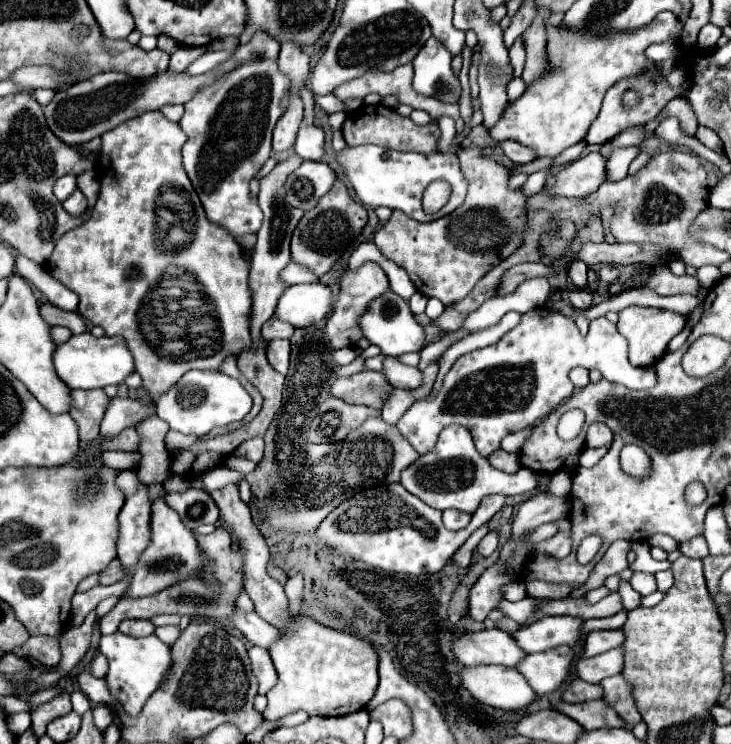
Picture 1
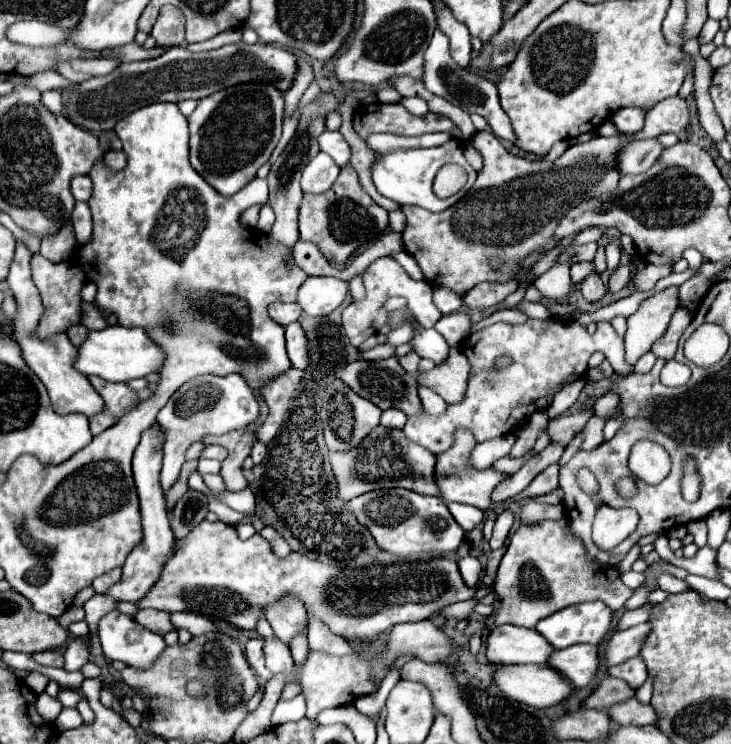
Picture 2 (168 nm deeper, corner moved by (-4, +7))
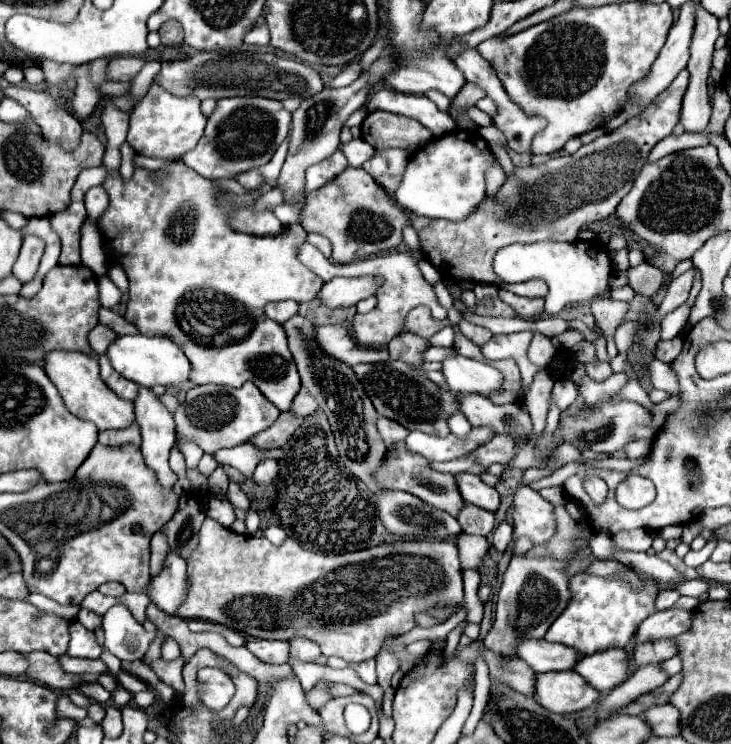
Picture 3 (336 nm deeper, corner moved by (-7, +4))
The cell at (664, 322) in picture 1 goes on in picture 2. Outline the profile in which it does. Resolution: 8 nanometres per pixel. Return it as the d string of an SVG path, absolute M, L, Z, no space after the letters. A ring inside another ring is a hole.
M668 287L650 299L646 299L638 311L628 317L626 331L626 363L634 365L644 353L650 351L652 343L660 339L676 311L678 287Z

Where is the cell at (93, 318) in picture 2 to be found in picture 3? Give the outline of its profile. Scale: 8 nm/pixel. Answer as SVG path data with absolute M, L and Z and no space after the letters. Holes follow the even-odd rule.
M99 308L99 324L109 326L117 336L123 334L137 334L137 328L133 324L129 324L121 314L107 310L107 308Z

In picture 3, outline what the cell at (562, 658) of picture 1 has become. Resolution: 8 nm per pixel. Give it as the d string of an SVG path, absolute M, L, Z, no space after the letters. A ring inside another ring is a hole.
M607 648L603 652L587 654L575 664L575 672L583 676L599 692L609 692L623 680L627 680L629 656L621 648Z

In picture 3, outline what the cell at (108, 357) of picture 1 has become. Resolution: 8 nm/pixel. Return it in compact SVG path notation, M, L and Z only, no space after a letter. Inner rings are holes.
M143 334L119 336L107 348L107 358L121 376L125 376L127 380L133 380L139 386L147 386L147 388L155 384L171 386L177 382L185 382L191 370L185 354L167 336L143 336Z

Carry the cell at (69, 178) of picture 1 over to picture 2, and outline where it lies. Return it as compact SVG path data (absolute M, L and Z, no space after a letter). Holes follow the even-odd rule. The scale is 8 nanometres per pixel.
M86 175L72 179L72 195L76 201L88 201L92 197L92 181Z

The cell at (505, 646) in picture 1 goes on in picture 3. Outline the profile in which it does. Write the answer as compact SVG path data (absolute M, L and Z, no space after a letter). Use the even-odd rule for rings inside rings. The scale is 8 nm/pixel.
M519 640L517 656L525 660L535 672L573 670L579 660L579 654L573 648L547 640Z

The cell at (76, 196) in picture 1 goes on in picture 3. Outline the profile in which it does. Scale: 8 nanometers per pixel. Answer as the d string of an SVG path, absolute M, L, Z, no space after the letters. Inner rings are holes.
M87 218L81 228L81 264L91 268L95 276L107 274L107 256L103 250L103 236L91 218Z

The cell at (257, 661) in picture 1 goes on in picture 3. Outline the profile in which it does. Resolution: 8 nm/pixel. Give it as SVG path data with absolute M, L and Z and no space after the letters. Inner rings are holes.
M253 640L247 642L249 652L259 658L265 664L283 664L289 656L289 644L287 642L275 642L275 640Z

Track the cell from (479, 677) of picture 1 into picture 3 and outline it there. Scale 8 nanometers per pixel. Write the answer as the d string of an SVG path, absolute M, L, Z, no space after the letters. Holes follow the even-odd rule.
M545 672L535 676L535 700L555 714L569 714L589 708L601 694L577 672Z

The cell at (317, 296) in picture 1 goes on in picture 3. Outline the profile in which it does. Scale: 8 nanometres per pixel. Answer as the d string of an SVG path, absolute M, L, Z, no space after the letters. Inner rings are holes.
M365 276L365 278L333 278L323 284L323 288L317 294L317 300L331 310L355 306L359 300L373 296L375 290L379 288L379 284L383 284L383 280L369 278L369 276Z

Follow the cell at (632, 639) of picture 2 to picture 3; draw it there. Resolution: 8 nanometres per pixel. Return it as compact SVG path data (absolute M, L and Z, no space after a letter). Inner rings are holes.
M669 608L663 612L655 612L647 620L643 620L635 632L635 644L655 642L661 638L675 638L685 632L691 622L691 612L681 608Z

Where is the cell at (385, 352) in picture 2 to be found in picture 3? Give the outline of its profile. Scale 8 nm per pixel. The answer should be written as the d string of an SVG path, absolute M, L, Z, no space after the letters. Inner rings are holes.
M403 332L403 334L395 336L395 338L389 342L389 346L387 346L391 358L403 360L403 362L407 362L407 364L419 364L419 362L423 362L421 352L423 352L425 348L427 348L425 338L419 338L419 336L415 336L415 334L411 334L411 332Z

